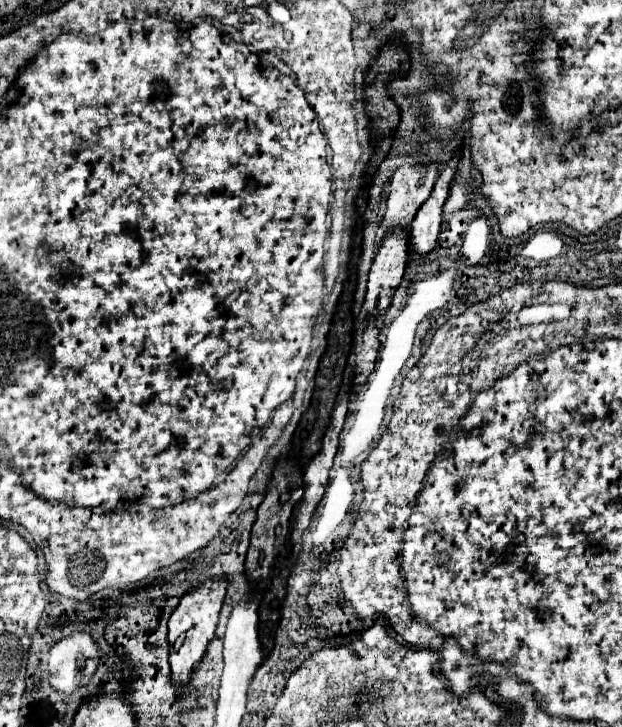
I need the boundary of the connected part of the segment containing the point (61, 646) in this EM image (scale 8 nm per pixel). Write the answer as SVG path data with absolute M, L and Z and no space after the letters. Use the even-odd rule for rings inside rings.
M72 632L70 636L62 638L58 644L52 646L50 650L50 684L54 690L70 696L76 688L86 686L90 678L94 676L96 668L100 662L100 652L96 642L84 634L84 632Z

